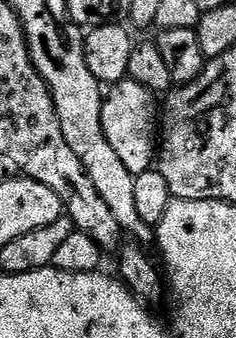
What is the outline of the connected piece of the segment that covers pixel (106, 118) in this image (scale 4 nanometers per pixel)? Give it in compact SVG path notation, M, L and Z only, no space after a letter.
M128 77L120 83L114 83L108 88L103 99L103 133L107 133L107 141L111 141L111 149L127 165L127 169L133 176L150 170L155 163L155 152L159 147L159 103L156 103L154 92L148 91L143 85L139 85Z

